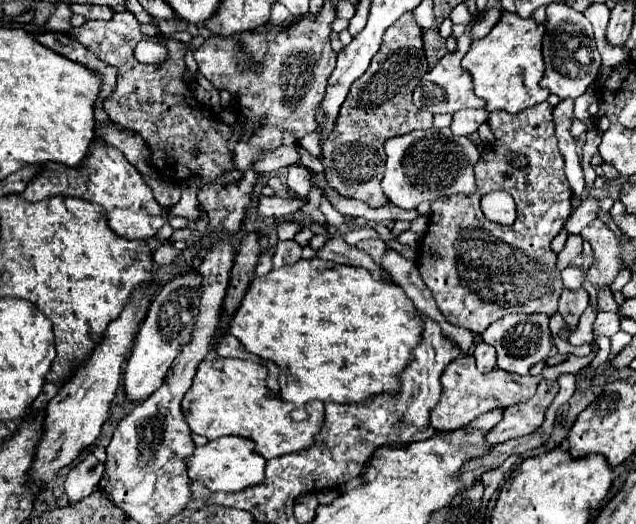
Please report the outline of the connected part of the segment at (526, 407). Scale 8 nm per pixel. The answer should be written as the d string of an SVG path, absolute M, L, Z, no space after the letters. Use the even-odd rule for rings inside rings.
M543 379L538 384L536 396L504 410L502 420L486 434L486 444L496 446L510 438L520 438L534 432L542 424L544 412L554 400L556 392L558 392L558 382Z

